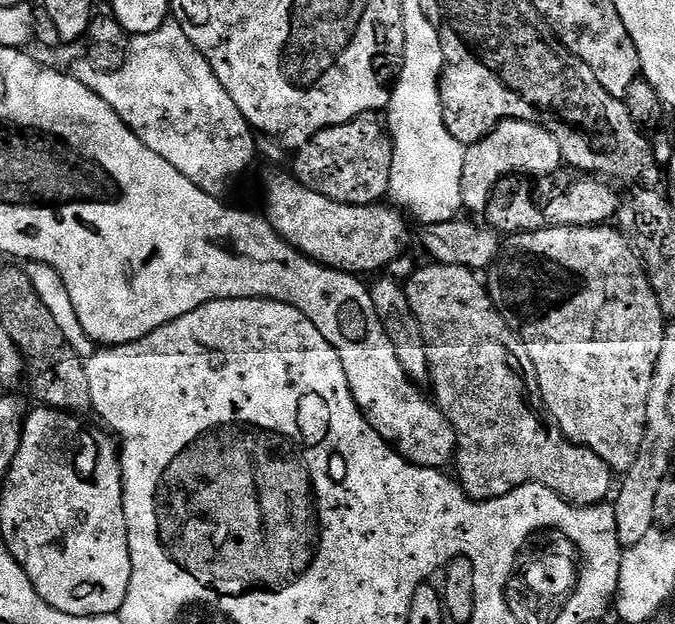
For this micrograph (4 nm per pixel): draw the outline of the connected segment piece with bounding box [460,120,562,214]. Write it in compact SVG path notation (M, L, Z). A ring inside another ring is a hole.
M501 120L491 134L465 151L460 183L464 199L463 207L467 211L469 208L476 214L483 213L488 207L492 189L496 187L499 180L515 177L517 174L521 177L550 177L561 167L561 164L560 148L556 145L555 138L545 128L525 120ZM516 172L521 172L521 174Z

